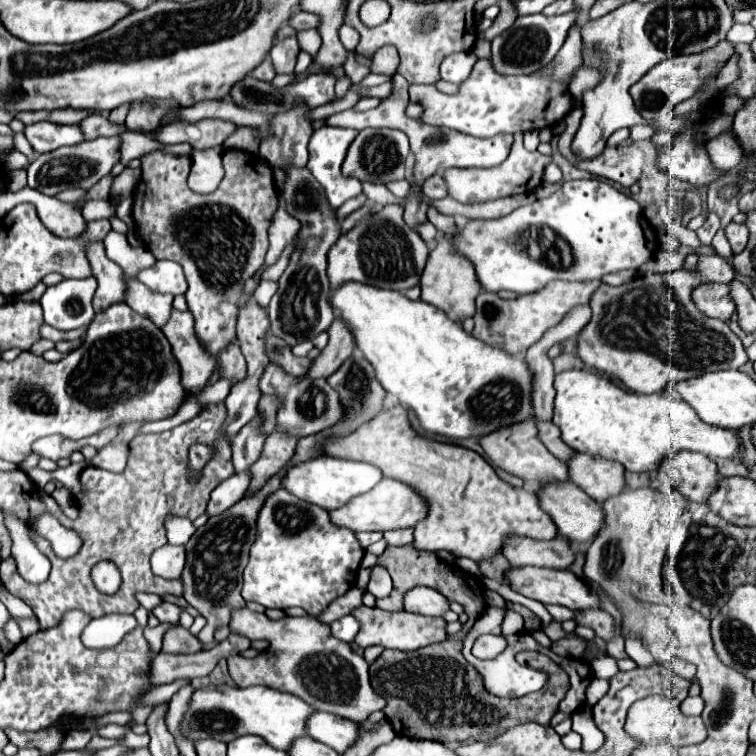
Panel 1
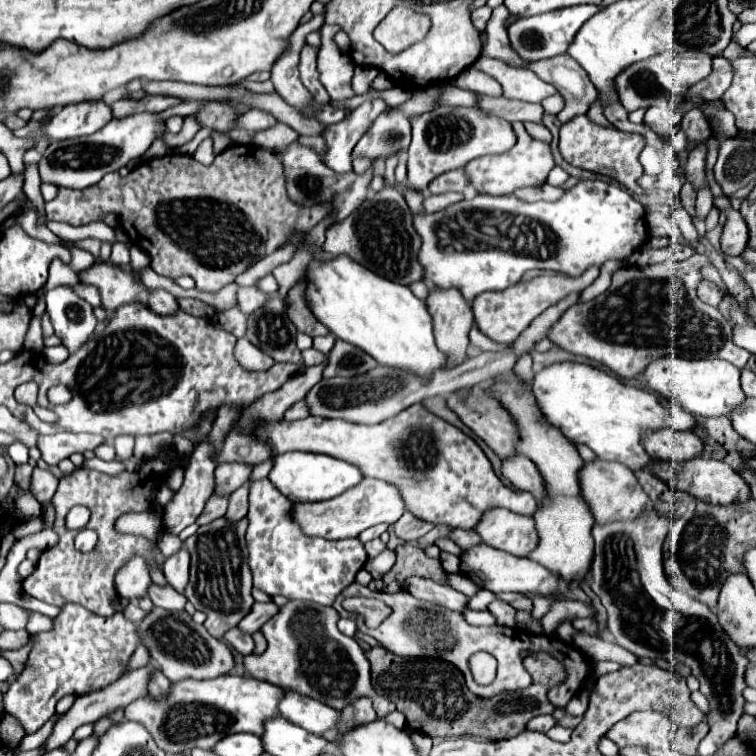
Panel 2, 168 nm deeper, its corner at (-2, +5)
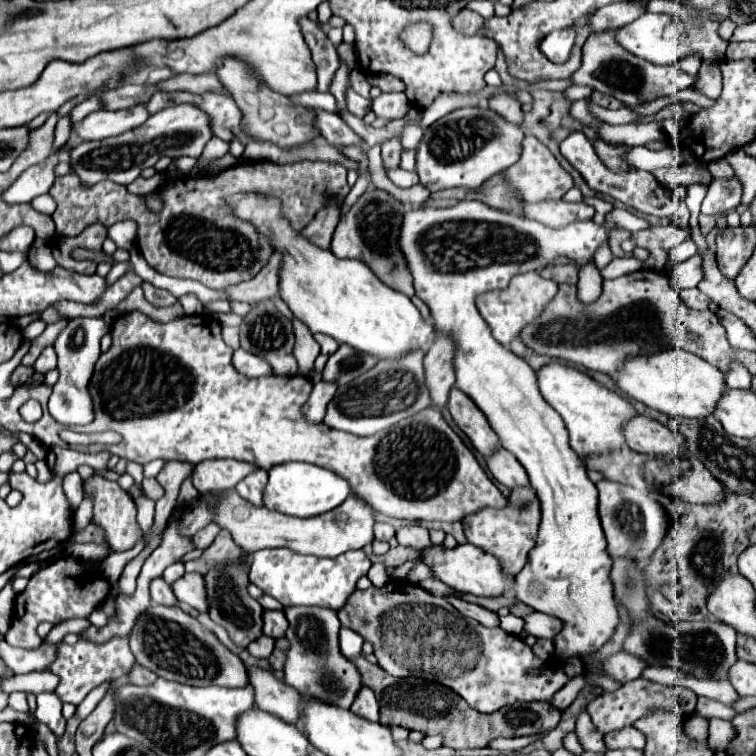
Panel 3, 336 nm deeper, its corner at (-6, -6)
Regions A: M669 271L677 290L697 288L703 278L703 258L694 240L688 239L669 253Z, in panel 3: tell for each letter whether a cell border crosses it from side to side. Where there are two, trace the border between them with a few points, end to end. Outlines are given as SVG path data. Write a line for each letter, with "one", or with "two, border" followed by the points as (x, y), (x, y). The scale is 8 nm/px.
A: two, border (697, 251), (681, 262), (670, 265)

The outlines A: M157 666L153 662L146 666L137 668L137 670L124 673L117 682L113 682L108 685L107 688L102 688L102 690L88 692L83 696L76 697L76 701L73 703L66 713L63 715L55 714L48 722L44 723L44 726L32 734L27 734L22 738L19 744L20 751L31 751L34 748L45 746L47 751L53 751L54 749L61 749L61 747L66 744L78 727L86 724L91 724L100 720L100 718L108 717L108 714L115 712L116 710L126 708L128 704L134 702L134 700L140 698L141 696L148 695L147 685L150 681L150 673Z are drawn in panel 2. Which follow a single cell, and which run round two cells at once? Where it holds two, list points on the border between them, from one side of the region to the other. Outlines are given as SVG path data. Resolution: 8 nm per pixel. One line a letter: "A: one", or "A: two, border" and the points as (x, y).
A: two, border (60, 716), (51, 730), (44, 744)

